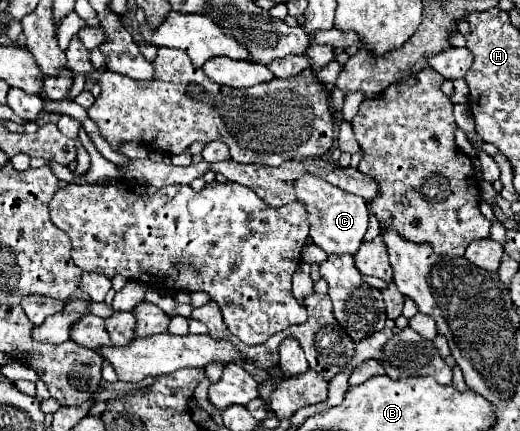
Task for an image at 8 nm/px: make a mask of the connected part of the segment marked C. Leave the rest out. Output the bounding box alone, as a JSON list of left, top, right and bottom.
[296,176,368,254]

